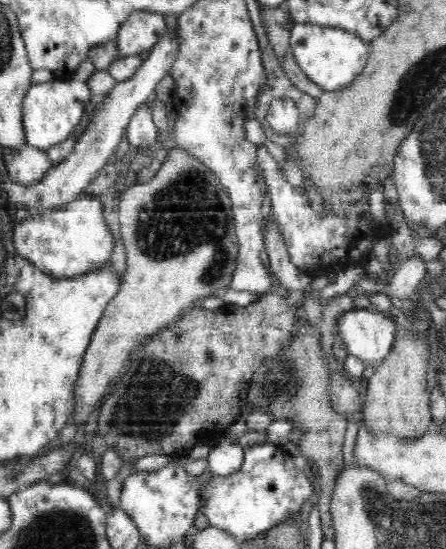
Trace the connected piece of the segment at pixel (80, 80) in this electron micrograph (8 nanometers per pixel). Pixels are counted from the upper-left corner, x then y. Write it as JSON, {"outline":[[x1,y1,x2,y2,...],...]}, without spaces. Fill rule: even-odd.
{"outline":[[87,58,81,63,77,74,71,79,54,80,53,82,32,84,25,92,22,104,22,121,25,128,27,145,37,149,47,150,68,140,75,131,75,126,81,122,85,104,93,98,87,80,94,74,95,65]]}

